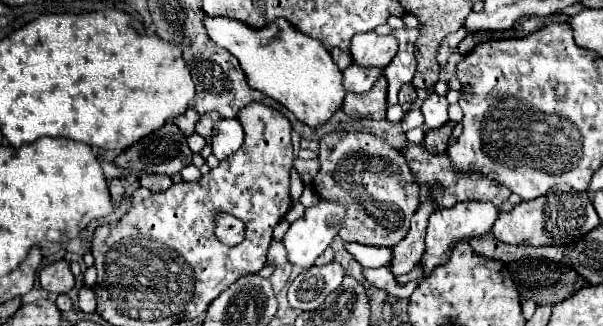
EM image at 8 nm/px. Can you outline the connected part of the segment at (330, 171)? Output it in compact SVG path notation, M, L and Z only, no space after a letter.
M330 132L320 138L320 170L316 174L316 194L324 200L346 204L348 214L340 238L366 246L396 246L406 236L406 222L420 204L420 186L414 184L412 170L404 154L386 138L368 132Z

